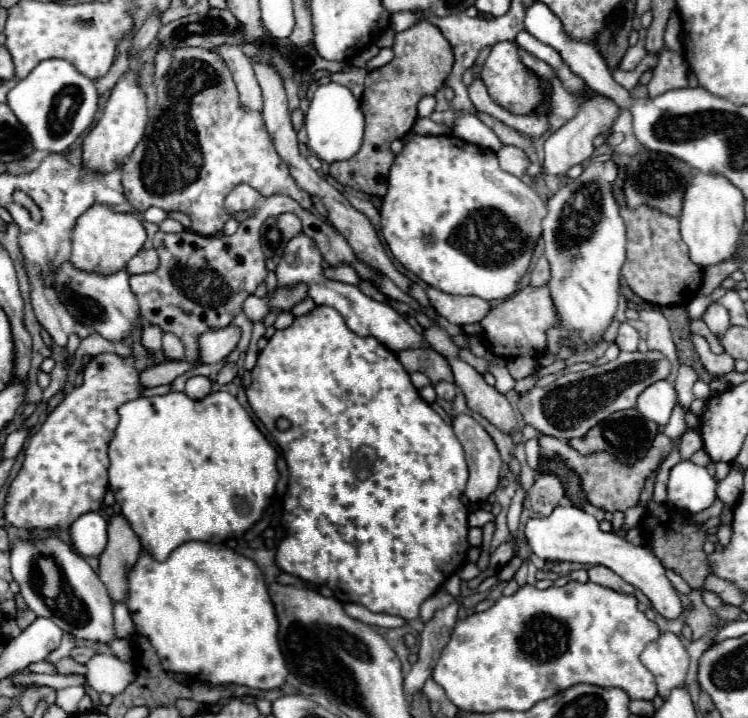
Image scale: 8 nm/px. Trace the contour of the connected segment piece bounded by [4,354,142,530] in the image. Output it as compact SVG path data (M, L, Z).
M100 354L84 370L84 384L66 394L64 402L48 414L42 428L26 448L26 460L6 498L8 524L22 528L70 526L86 512L96 512L108 486L108 444L118 426L118 408L140 396L138 370L132 358Z

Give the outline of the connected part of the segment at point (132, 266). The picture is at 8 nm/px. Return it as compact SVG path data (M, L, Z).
M140 250L126 266L130 274L144 274L144 272L154 272L158 268L158 254L156 250Z

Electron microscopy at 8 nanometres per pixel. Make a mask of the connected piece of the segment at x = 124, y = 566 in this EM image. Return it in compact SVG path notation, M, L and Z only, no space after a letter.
M114 514L110 524L108 524L108 542L106 542L104 552L100 554L100 572L98 572L100 580L106 584L108 594L114 602L126 600L126 596L128 596L128 572L130 572L132 564L136 564L140 550L142 550L142 544L140 544L140 538L136 536L136 532L132 530L132 526L126 522L126 518L122 514Z

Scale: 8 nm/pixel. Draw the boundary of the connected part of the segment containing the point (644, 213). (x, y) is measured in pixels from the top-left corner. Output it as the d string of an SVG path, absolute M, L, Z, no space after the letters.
M624 206L620 210L626 230L628 230L628 244L626 244L626 262L622 266L622 276L642 300L658 304L658 306L682 306L688 304L702 282L702 266L694 264L688 256L688 246L680 238L678 218L660 214L650 206L630 208Z

